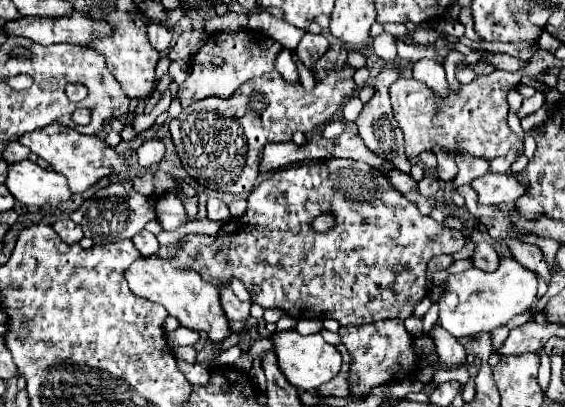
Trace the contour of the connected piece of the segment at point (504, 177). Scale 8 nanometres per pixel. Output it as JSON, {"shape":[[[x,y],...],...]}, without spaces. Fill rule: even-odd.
{"shape":[[[490,174],[476,178],[470,182],[470,186],[478,194],[478,204],[500,204],[508,202],[510,206],[518,196],[522,196],[522,184],[516,182],[516,176],[508,174]]]}

